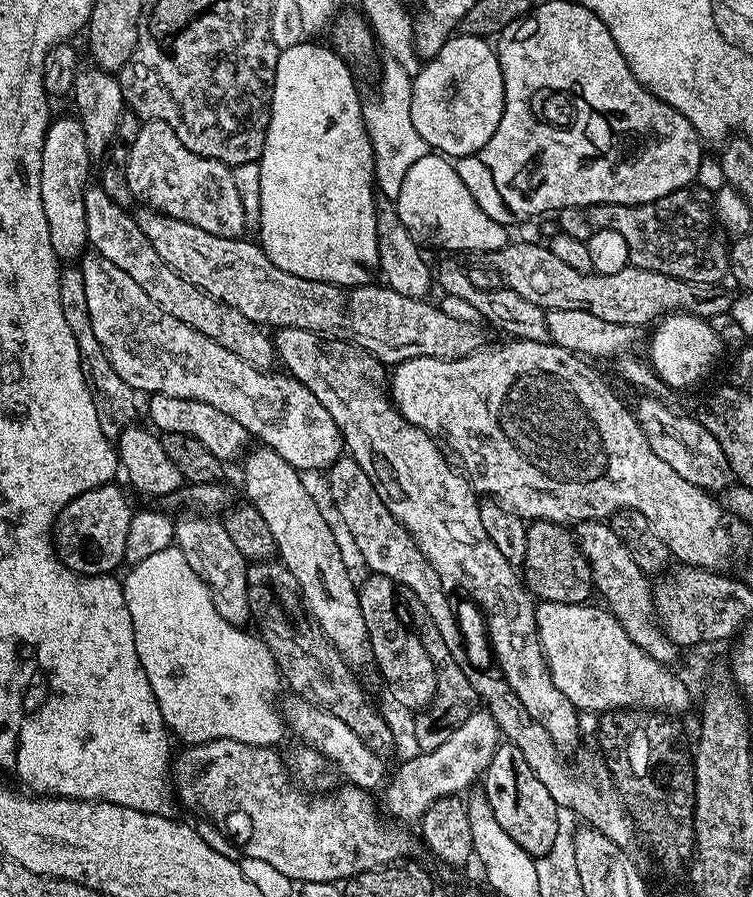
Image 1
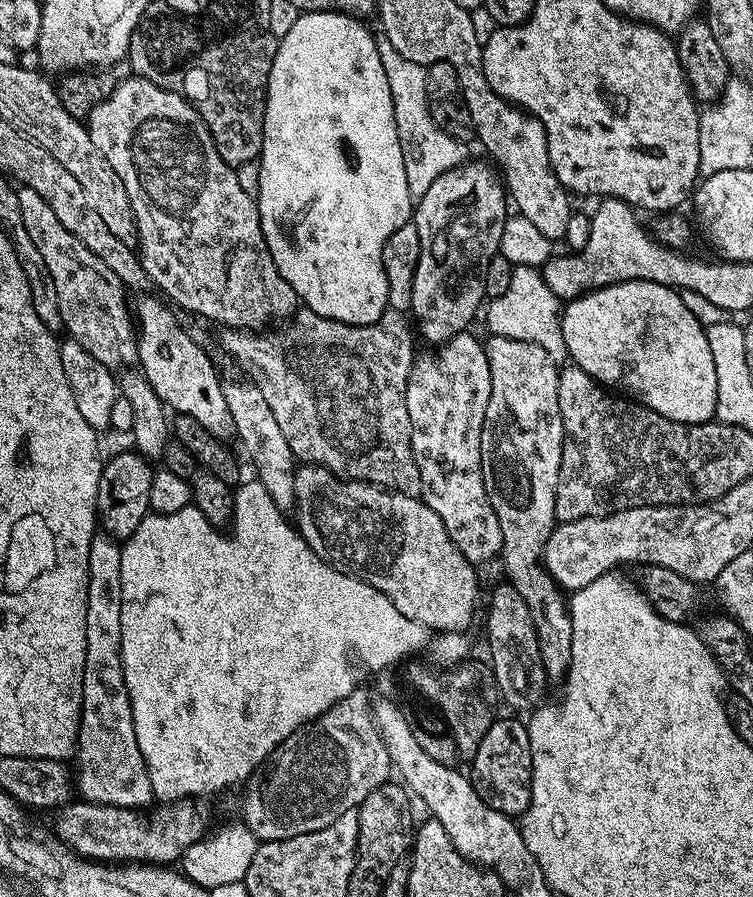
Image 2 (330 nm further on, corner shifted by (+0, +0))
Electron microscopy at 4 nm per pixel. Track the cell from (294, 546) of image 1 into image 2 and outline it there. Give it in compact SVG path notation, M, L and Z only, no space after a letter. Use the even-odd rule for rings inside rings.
M152 308L145 314L144 336L142 332L138 340L138 360L141 365L144 363L142 375L156 392L157 401L165 400L173 408L173 413L202 422L202 426L219 440L231 441L238 421L226 400L225 385L220 384L220 376L211 358L192 341L190 333L180 329L179 322L170 313Z

